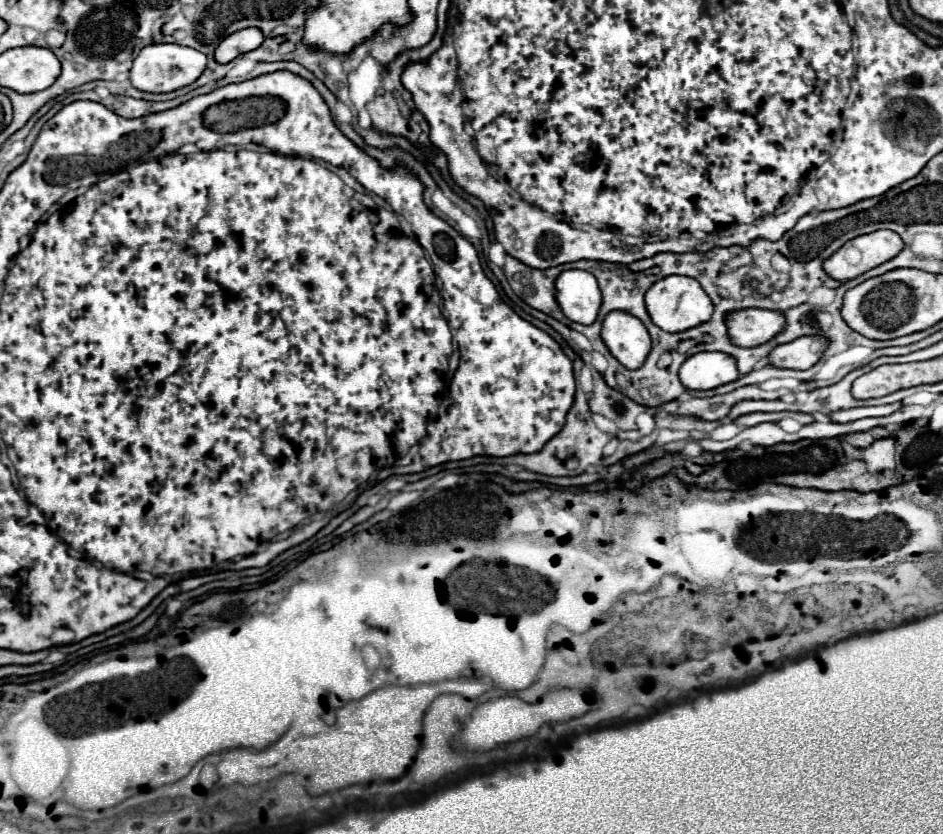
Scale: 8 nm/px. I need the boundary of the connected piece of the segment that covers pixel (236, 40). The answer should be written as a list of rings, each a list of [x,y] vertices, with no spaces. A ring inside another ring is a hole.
[[[259,28],[237,30],[221,40],[221,44],[215,50],[215,60],[221,64],[227,64],[227,62],[235,60],[239,54],[259,48],[261,42],[263,42],[263,32]]]

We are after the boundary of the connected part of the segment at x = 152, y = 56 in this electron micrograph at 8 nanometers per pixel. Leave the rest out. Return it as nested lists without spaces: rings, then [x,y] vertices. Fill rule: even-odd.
[[[149,44],[133,60],[129,78],[133,86],[143,92],[155,92],[155,94],[173,92],[177,88],[193,84],[203,74],[205,68],[207,68],[207,56],[199,50],[193,50],[189,46],[179,46],[179,44]]]

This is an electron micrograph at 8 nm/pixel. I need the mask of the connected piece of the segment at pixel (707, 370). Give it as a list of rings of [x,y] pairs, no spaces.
[[[699,352],[687,358],[679,370],[685,388],[711,390],[739,378],[737,362],[725,352]]]

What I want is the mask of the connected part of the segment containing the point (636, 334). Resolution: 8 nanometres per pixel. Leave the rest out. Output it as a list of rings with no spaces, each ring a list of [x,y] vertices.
[[[613,310],[605,316],[601,338],[611,354],[629,370],[641,368],[651,352],[647,328],[639,318],[623,310]]]

